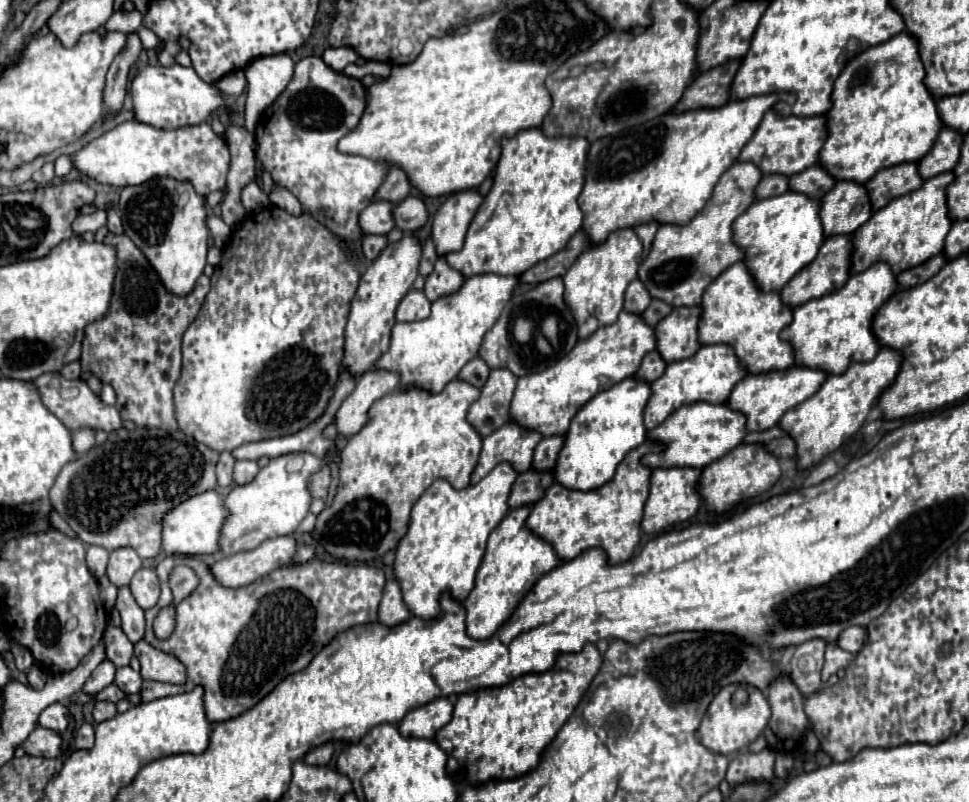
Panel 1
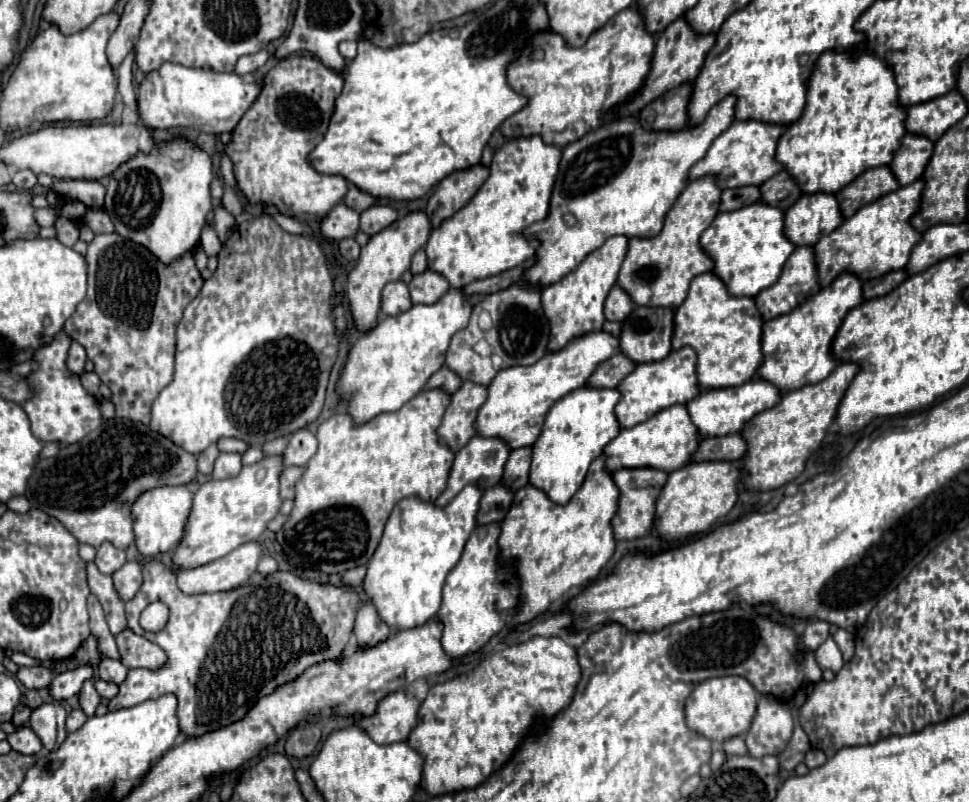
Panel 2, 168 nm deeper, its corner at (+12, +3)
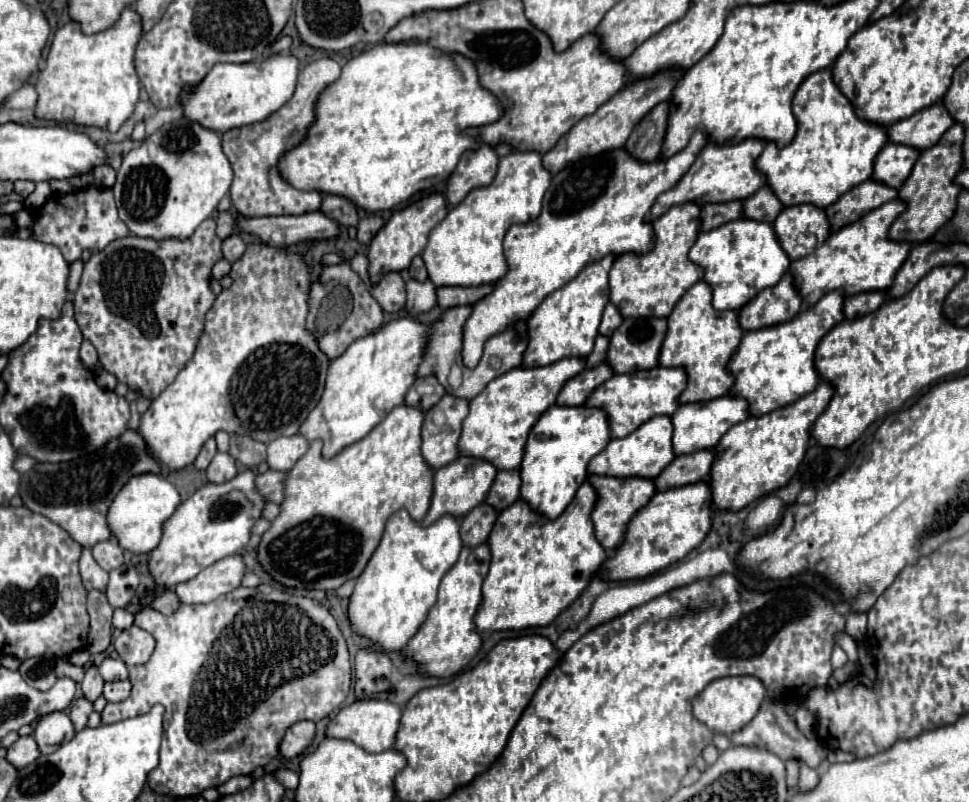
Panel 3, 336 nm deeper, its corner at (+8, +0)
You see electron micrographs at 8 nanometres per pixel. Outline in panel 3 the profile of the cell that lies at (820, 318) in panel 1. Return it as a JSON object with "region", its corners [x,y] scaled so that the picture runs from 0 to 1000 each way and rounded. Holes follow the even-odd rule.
{"region":[[[854,364],[844,374],[844,379],[828,387],[815,401],[768,414],[762,436],[751,449],[751,466],[757,469],[753,494],[764,494],[772,499],[774,519],[788,519],[838,489],[838,484],[842,484],[846,474],[840,459],[842,431],[854,411],[871,399],[869,379],[869,364]]]}

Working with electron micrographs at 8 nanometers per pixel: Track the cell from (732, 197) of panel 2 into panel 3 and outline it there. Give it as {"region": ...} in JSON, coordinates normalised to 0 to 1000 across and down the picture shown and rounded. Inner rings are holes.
{"region":[[[747,252],[747,254],[727,254],[722,259],[722,287],[731,289],[749,277],[762,274],[766,269],[766,252]]]}

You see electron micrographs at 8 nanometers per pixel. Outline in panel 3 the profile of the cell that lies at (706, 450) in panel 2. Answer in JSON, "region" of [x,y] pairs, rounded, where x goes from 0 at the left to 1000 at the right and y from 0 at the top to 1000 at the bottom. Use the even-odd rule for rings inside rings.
{"region":[[[733,561],[698,569],[693,579],[689,579],[689,584],[685,584],[685,589],[681,589],[681,594],[675,596],[677,613],[729,599],[735,574],[737,574],[737,566]]]}

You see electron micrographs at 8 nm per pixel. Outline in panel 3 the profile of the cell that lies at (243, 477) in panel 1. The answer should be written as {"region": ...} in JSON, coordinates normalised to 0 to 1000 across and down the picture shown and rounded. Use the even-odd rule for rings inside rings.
{"region":[[[225,564],[219,571],[217,581],[213,584],[213,594],[215,594],[217,601],[223,601],[223,603],[239,599],[244,594],[244,576],[241,576],[241,571],[237,566]]]}

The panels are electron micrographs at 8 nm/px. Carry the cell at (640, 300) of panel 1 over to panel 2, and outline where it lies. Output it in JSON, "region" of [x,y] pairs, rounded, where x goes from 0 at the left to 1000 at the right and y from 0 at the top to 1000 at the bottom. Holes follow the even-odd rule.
{"region":[[[634,355],[625,370],[623,393],[627,400],[644,400],[644,395],[648,395],[648,390],[652,388],[652,383],[654,378],[648,370],[648,365],[640,355]]]}

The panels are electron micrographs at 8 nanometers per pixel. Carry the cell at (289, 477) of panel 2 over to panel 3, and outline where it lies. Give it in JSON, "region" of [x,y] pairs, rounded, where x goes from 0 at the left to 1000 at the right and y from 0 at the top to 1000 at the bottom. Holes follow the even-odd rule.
{"region":[[[272,589],[264,594],[264,611],[270,616],[272,623],[277,626],[285,626],[289,628],[289,623],[293,621],[291,611],[293,611],[293,589]]]}

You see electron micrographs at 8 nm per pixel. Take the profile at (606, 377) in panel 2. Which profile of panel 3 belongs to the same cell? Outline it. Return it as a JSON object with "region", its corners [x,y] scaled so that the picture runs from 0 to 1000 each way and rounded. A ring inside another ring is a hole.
{"region":[[[621,451],[619,456],[611,459],[611,461],[601,461],[599,466],[594,466],[592,471],[588,471],[586,476],[582,476],[574,504],[576,506],[599,506],[605,501],[605,496],[611,491],[611,486],[615,481],[619,481],[623,474],[627,474],[632,469],[632,459]]]}

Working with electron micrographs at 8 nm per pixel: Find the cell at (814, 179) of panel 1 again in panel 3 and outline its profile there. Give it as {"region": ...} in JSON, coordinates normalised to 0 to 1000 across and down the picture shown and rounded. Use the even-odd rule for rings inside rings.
{"region":[[[793,232],[782,234],[776,244],[772,244],[766,252],[766,272],[772,272],[772,274],[793,274],[797,279],[805,267],[805,262],[807,262],[807,254],[805,249],[801,249],[799,239]]]}

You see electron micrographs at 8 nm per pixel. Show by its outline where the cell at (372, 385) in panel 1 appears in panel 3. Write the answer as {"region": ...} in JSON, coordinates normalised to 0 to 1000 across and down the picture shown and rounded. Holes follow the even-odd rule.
{"region":[[[299,544],[299,546],[285,546],[275,554],[275,576],[279,586],[297,589],[301,579],[318,561],[318,549],[314,544]]]}

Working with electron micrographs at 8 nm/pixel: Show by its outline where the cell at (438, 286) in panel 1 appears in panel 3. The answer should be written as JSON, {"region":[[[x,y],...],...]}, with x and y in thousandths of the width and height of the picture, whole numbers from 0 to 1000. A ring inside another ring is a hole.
{"region":[[[421,349],[419,352],[419,389],[423,394],[431,394],[438,392],[442,387],[446,387],[450,382],[450,357],[440,349],[440,352],[431,352],[431,349]]]}

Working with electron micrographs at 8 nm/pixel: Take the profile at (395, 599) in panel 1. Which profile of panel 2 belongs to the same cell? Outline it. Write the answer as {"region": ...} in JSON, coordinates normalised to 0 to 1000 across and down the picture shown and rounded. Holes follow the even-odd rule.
{"region":[[[378,749],[367,769],[367,779],[365,779],[365,792],[369,797],[369,804],[388,804],[392,799],[396,799],[402,792],[402,782],[392,774],[388,757]]]}

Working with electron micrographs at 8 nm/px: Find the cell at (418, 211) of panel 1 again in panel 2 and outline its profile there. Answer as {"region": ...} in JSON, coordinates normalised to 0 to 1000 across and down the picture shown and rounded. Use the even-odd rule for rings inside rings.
{"region":[[[384,256],[378,263],[374,263],[372,283],[380,293],[388,293],[400,281],[405,281],[411,273],[411,263],[402,256]]]}

